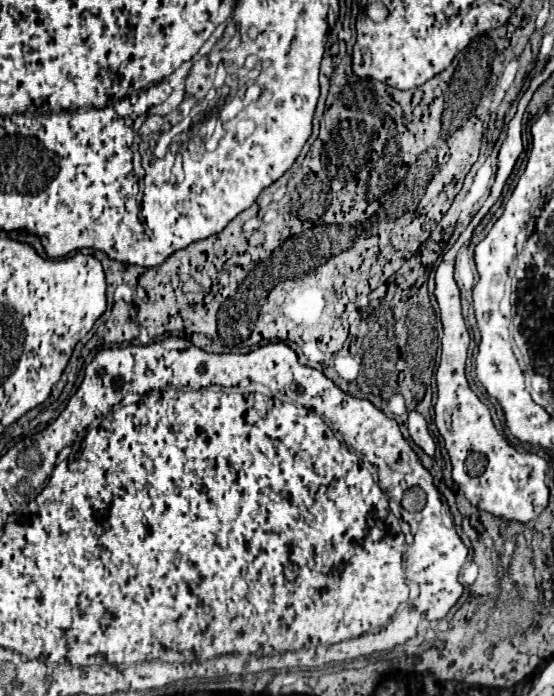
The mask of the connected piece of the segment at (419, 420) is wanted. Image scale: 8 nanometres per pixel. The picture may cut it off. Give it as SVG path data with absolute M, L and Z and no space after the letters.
M410 411L408 415L408 433L412 437L412 441L416 445L420 445L420 449L424 449L428 455L434 455L434 441L428 433L428 425L426 425L426 419L418 413L418 411Z

